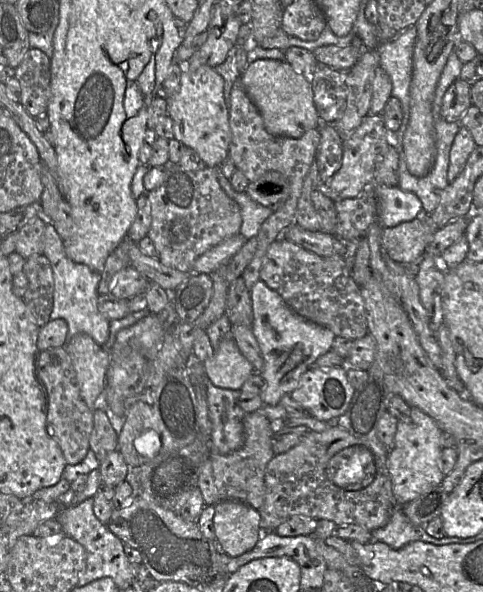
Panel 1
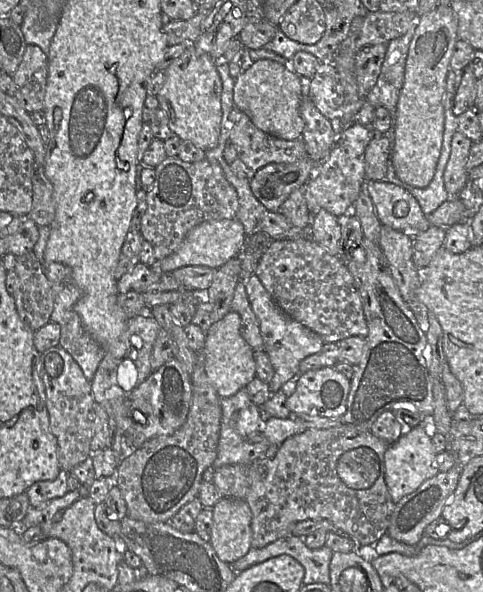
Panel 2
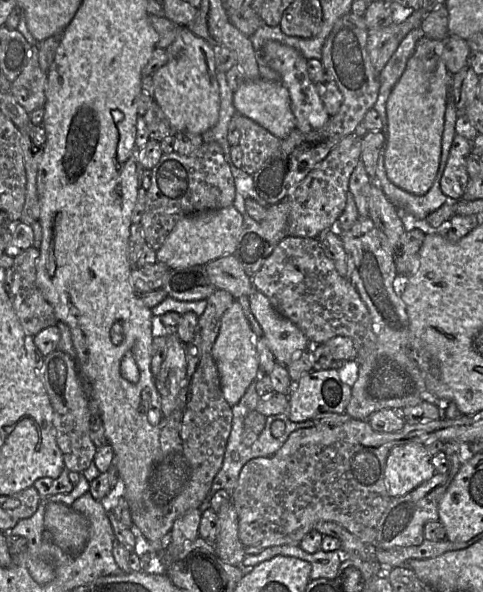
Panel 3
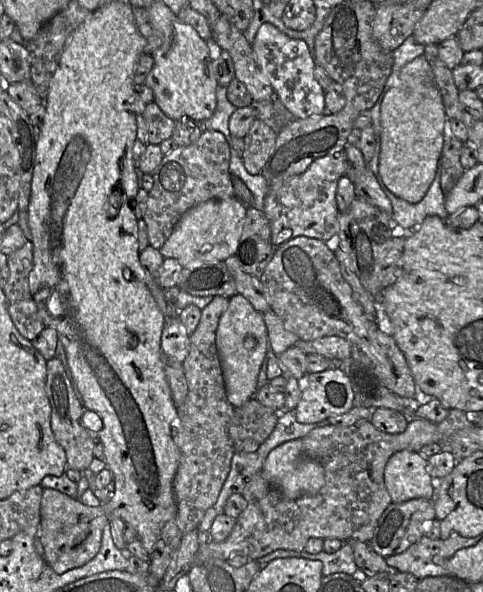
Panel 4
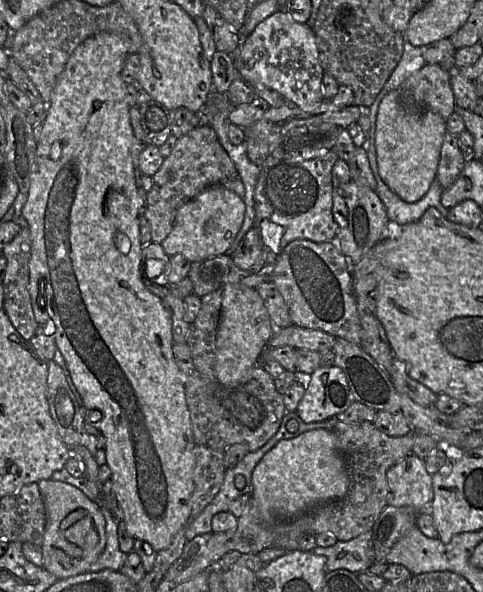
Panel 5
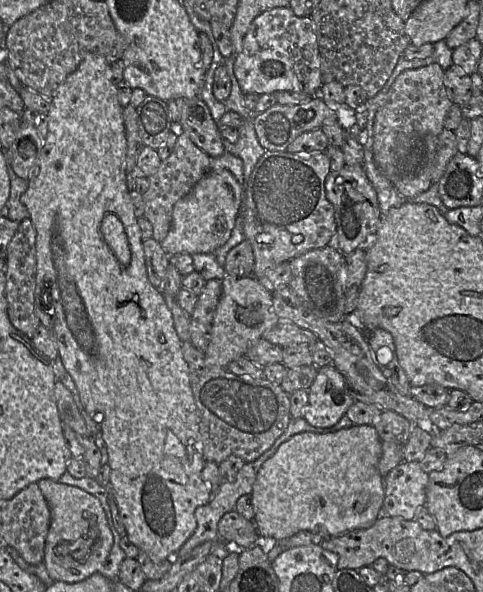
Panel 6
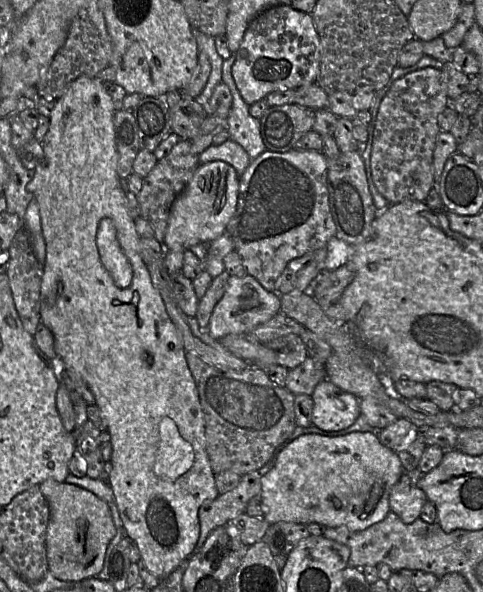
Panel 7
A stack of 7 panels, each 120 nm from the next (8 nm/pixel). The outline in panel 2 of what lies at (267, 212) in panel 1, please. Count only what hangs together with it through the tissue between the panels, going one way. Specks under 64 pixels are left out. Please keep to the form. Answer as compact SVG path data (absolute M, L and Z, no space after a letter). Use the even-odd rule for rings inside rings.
M219 162L224 176L227 181L234 187L238 197L239 208L236 219L238 219L243 227L245 236L251 235L258 229L259 221L266 215L268 210L253 195L248 178L238 178L231 171L230 165L225 162Z

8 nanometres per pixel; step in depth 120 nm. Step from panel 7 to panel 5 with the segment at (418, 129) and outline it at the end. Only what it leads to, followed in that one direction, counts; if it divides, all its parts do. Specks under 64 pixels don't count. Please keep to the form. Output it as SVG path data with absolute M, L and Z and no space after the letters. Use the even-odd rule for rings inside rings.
M425 64L397 89L400 101L410 110L430 110L447 120L455 111L450 72L438 64Z

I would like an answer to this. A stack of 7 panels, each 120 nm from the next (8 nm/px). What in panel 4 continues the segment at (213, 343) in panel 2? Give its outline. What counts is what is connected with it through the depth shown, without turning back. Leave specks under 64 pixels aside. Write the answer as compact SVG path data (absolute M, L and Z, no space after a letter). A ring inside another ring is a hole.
M234 294L220 317L216 331L216 347L220 358L226 396L234 408L255 396L258 373L268 354L268 334L263 313L254 309L242 295Z

